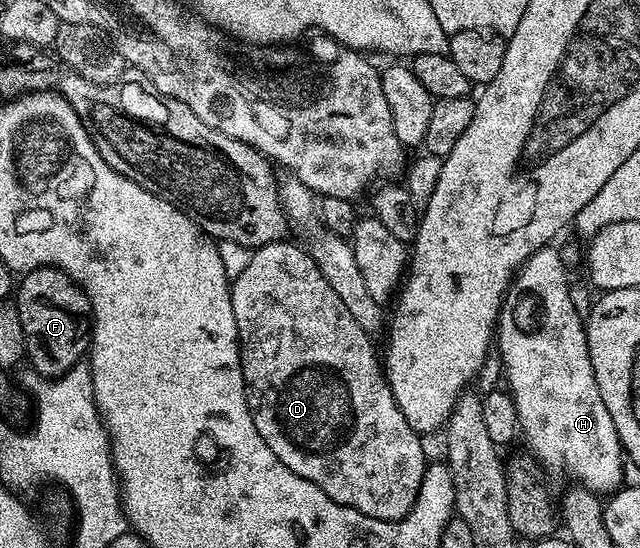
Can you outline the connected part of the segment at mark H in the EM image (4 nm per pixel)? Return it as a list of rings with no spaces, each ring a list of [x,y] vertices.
[[[547,247],[538,249],[529,257],[528,260],[522,264],[522,268],[518,270],[513,282],[513,292],[518,292],[522,297],[535,297],[538,300],[538,326],[535,329],[526,330],[524,326],[518,322],[518,301],[513,295],[507,296],[502,303],[502,309],[498,312],[498,324],[496,326],[496,353],[502,356],[502,369],[506,372],[506,381],[508,392],[514,398],[514,406],[518,412],[518,427],[525,435],[525,448],[529,450],[535,461],[539,462],[543,470],[550,471],[550,469],[563,469],[568,476],[574,477],[575,482],[581,483],[586,489],[597,495],[610,495],[615,492],[623,484],[622,481],[622,461],[624,465],[624,454],[622,451],[622,444],[618,438],[616,431],[616,423],[612,423],[612,415],[608,415],[608,407],[604,407],[604,399],[600,399],[600,387],[596,387],[596,375],[592,371],[592,359],[588,351],[588,339],[586,338],[586,327],[584,324],[584,317],[578,314],[578,309],[574,306],[574,297],[570,294],[570,281],[566,278],[566,265],[562,262],[560,254],[554,250],[554,247]]]

